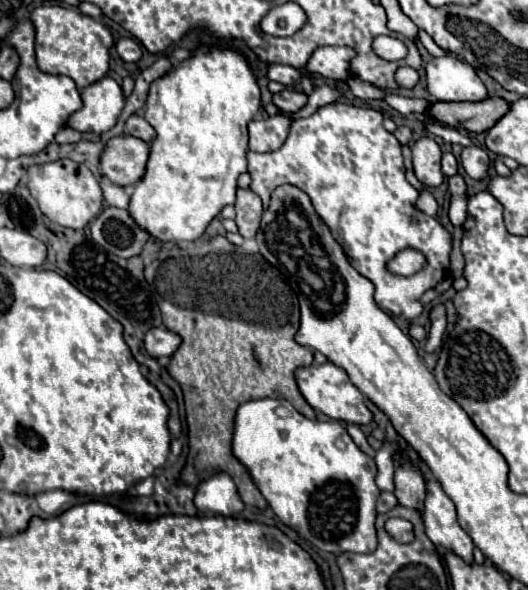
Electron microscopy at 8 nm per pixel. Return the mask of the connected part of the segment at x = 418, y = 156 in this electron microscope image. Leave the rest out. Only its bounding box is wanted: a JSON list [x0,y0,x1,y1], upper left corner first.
[412,138,444,186]

